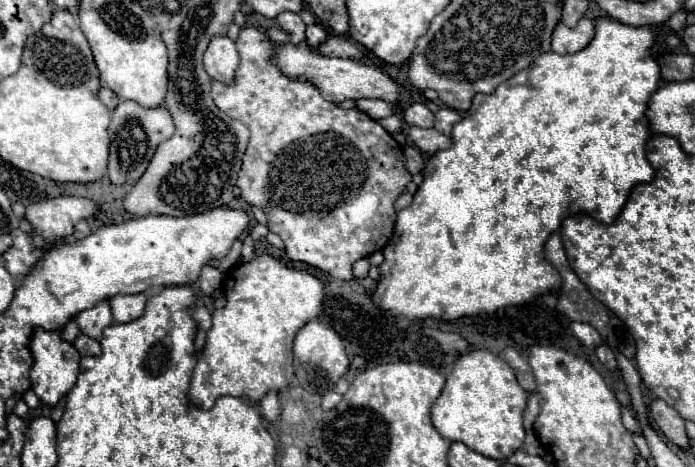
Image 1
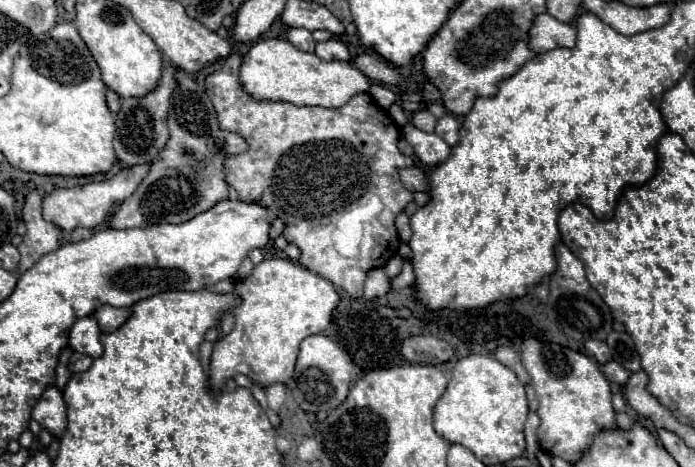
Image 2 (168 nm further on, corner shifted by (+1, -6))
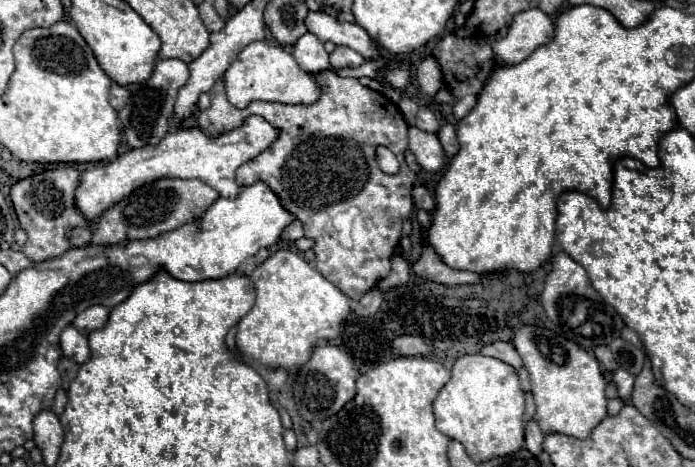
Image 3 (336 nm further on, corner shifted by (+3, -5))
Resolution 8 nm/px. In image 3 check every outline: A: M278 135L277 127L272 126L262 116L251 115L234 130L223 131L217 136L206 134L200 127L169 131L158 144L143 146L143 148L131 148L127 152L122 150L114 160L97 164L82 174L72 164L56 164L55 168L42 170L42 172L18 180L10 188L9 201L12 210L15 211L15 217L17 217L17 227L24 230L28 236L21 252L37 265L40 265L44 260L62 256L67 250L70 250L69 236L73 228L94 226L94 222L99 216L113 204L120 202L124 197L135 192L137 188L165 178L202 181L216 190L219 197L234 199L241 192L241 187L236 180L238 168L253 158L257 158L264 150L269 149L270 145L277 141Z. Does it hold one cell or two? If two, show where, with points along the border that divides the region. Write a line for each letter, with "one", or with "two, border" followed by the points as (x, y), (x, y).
A: two, border (81, 174), (79, 184), (74, 190), (75, 205), (93, 222)

